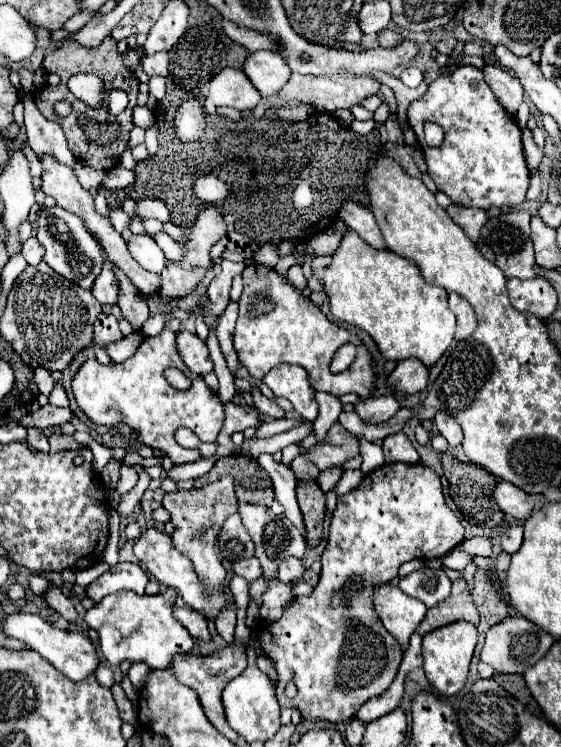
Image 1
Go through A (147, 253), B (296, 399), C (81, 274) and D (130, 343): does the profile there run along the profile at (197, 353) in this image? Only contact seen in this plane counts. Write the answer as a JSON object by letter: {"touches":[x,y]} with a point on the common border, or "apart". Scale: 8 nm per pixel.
{"A":"apart","B":"apart","C":"apart","D":"apart"}

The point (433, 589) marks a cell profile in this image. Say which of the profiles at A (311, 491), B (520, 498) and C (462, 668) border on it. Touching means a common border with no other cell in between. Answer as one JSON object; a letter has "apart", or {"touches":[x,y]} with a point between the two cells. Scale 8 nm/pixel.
{"A":"apart","B":"apart","C":"apart"}

